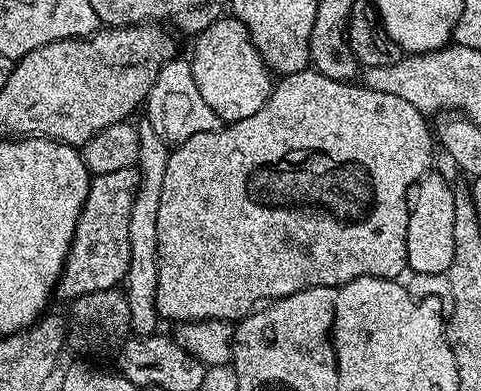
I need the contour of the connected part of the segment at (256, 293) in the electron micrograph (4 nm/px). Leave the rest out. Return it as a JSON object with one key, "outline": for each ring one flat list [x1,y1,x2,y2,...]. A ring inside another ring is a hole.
{"outline":[[311,67,298,71,294,75,280,77,275,82,272,93,268,96,268,102,262,107,258,107,258,111,254,111,254,115,250,115,250,119,233,121,214,131,206,131,202,135,194,135,190,139,183,141,180,145,175,146,169,152,168,162,166,163,166,179,162,179,162,199,158,203,158,287,156,288,156,311,163,320,165,317,168,321,176,321,175,323,187,323,190,321,226,321,235,323,248,316,261,303,271,302,277,297,289,297,303,289,321,289,322,287,330,287,331,285,350,283,359,277,396,279,401,276,400,272,405,272,408,269,408,256,406,255,408,191,412,188,413,181,418,180,419,177,429,172,431,165,428,164,432,161,434,129,428,126,429,118,425,114,420,113,418,107,414,107,414,103,406,103,406,99,398,99,398,95,386,95,386,91,374,91,367,87,361,87,359,84,357,85,356,83,346,81,335,81]]}

